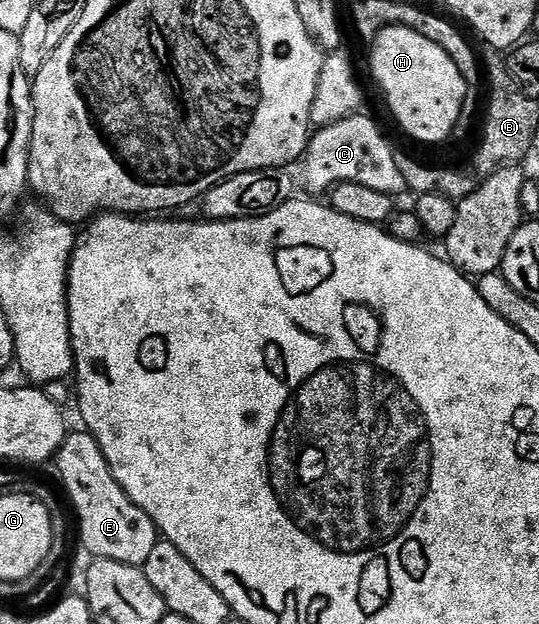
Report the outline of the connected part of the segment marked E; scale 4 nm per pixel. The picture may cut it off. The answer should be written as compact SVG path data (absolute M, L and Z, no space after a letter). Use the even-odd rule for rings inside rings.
M88 432L70 433L57 451L55 465L61 473L61 482L73 501L72 513L77 513L75 522L81 525L80 545L92 552L96 559L119 560L119 564L145 567L151 552L159 541L157 525L129 499L115 480L99 444Z

